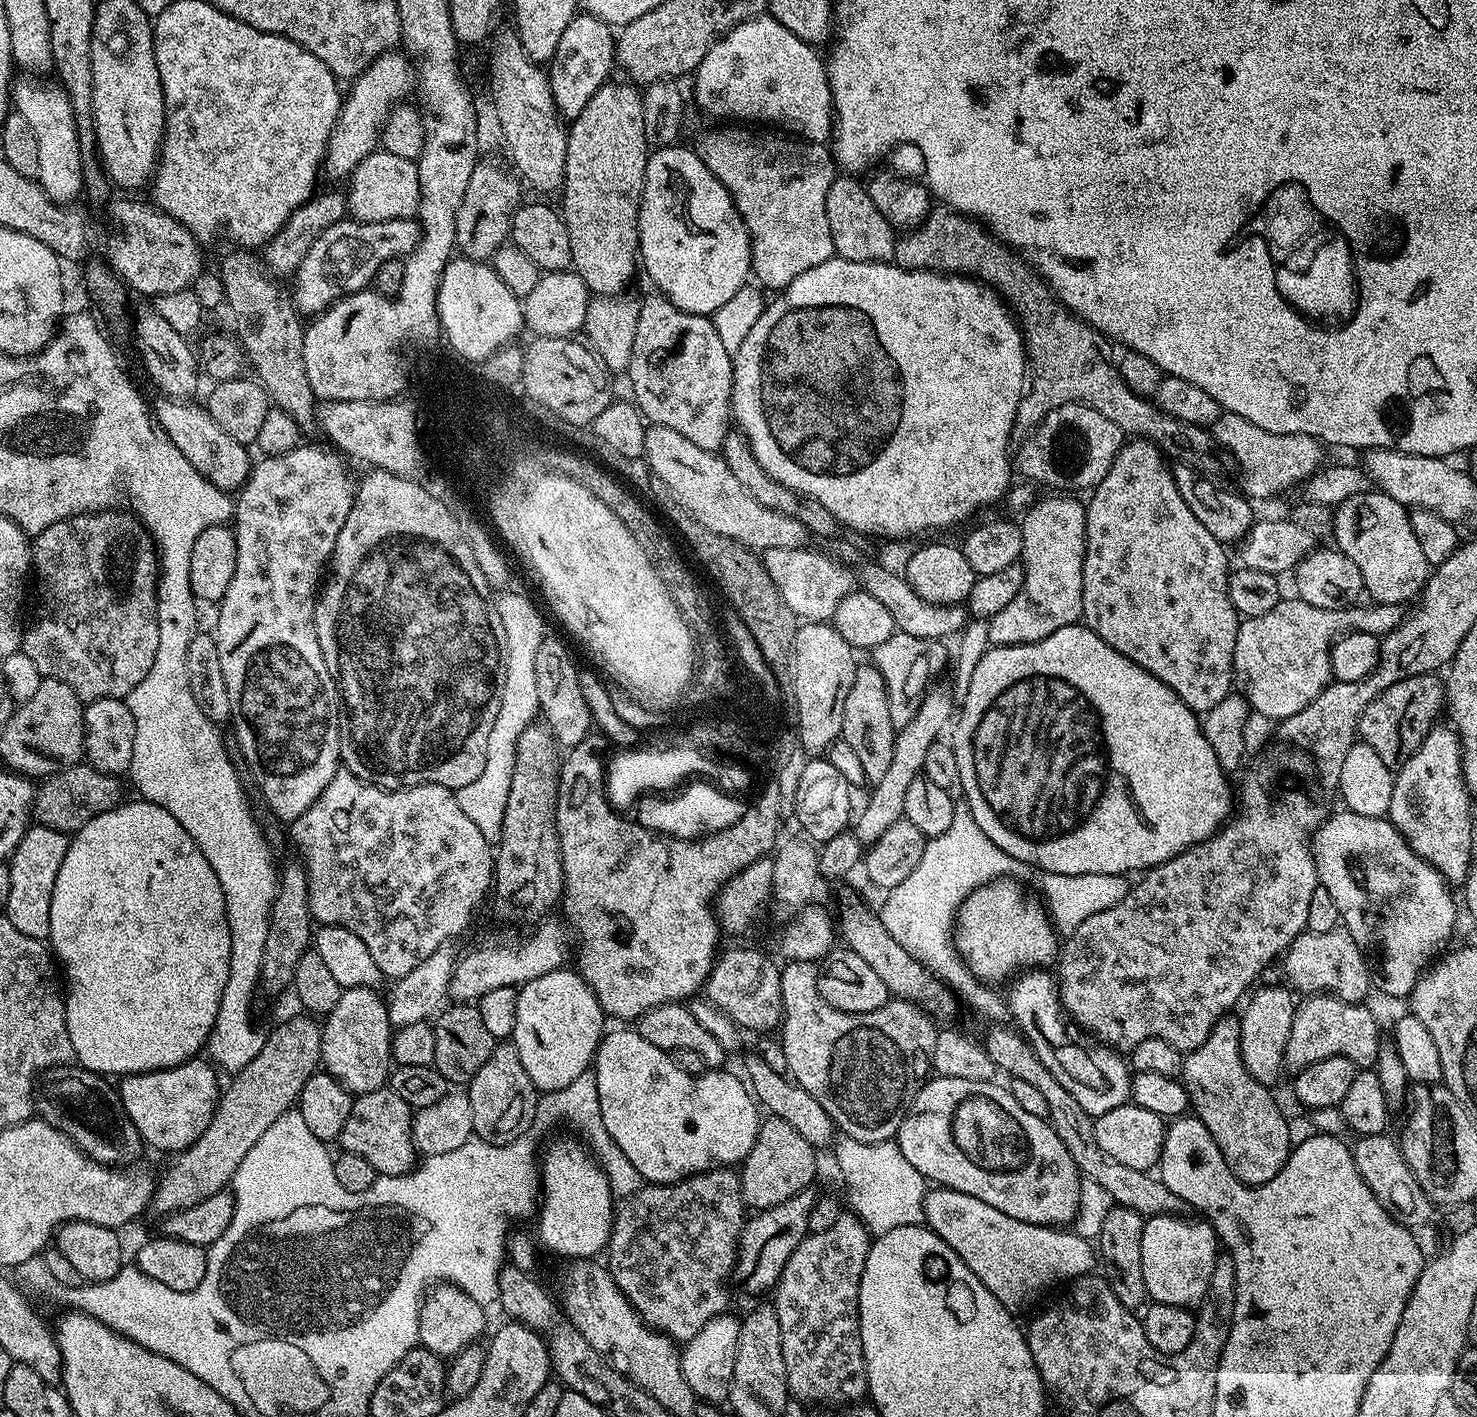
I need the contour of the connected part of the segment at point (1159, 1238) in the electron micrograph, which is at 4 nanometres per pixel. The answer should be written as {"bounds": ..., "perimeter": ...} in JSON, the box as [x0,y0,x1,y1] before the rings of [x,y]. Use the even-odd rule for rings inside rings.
{"bounds":[1142,1214,1218,1309],"perimeter":[[[1180,1214],[1150,1216],[1142,1230],[1142,1278],[1155,1303],[1195,1309],[1210,1286],[1218,1255],[1216,1231],[1203,1218],[1183,1220]]]}

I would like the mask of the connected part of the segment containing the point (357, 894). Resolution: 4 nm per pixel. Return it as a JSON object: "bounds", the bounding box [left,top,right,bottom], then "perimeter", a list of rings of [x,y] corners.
{"bounds":[290,770,494,978],"perimeter":[[[338,770],[334,774],[334,778],[330,778],[330,786],[326,786],[326,790],[322,790],[320,797],[314,801],[310,806],[310,810],[306,810],[306,814],[302,814],[298,819],[291,821],[290,828],[292,828],[292,840],[296,843],[296,848],[300,851],[299,859],[302,861],[302,867],[305,872],[308,873],[308,909],[312,911],[313,921],[317,925],[323,926],[329,924],[330,926],[342,926],[346,930],[350,930],[354,934],[358,934],[358,938],[362,938],[362,942],[366,942],[366,950],[370,950],[370,955],[374,957],[374,962],[378,962],[378,970],[381,977],[399,978],[410,974],[410,970],[414,970],[414,966],[419,966],[421,962],[426,962],[426,958],[430,958],[430,954],[434,954],[434,950],[445,947],[455,936],[460,936],[468,928],[468,923],[472,920],[472,915],[476,912],[476,907],[484,900],[484,895],[489,895],[490,889],[494,884],[494,848],[489,844],[486,838],[482,838],[482,834],[478,830],[478,826],[474,826],[474,822],[470,822],[470,818],[466,818],[465,812],[462,810],[462,806],[458,806],[458,798],[455,791],[446,786],[438,786],[437,784],[414,784],[411,786],[405,786],[403,788],[379,788],[377,784],[368,784],[362,778],[358,778],[347,770]]]}

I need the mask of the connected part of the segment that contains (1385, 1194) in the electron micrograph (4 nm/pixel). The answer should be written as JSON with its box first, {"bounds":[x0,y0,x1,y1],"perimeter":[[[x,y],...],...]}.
{"bounds":[1351,1134,1434,1230],"perimeter":[[[1388,1134],[1359,1137],[1355,1141],[1357,1144],[1351,1145],[1354,1166],[1358,1166],[1358,1174],[1362,1174],[1374,1198],[1378,1198],[1384,1208],[1391,1209],[1397,1222],[1405,1228],[1419,1230],[1431,1218],[1434,1205],[1426,1190],[1422,1190],[1418,1178],[1414,1178],[1406,1158],[1400,1153],[1397,1141],[1390,1137]]]}

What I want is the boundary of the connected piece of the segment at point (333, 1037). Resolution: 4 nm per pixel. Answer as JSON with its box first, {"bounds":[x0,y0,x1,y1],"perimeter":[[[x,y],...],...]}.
{"bounds":[320,988,393,1097],"perimeter":[[[345,988],[338,1006],[323,1017],[320,1029],[320,1062],[353,1097],[385,1087],[393,1067],[393,1026],[388,1021],[388,1005],[376,988]]]}

